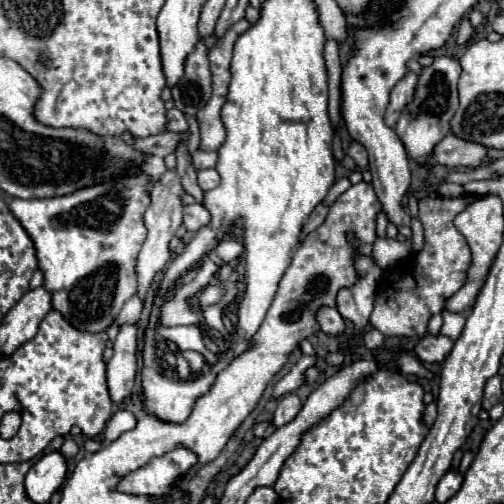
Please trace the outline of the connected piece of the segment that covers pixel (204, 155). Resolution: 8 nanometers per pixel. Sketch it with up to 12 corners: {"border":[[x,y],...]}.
{"border":[[194,152],[194,170],[214,168],[218,156],[214,152]]}

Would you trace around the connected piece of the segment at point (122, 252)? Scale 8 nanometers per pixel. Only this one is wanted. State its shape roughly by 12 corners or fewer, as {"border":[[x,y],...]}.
{"border":[[138,178],[12,200],[44,288],[82,332],[136,294]]}

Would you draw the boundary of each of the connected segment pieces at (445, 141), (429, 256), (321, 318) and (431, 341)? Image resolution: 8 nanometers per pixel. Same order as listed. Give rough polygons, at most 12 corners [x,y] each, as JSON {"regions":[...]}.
{"regions":[[[446,134],[432,158],[446,168],[476,168],[486,158],[484,146]],[[476,196],[418,202],[424,248],[382,282],[370,326],[424,336],[466,282],[470,248],[454,228]],[[336,308],[316,312],[322,332],[342,334],[344,320]],[[428,334],[416,344],[422,362],[444,362],[454,342]]]}

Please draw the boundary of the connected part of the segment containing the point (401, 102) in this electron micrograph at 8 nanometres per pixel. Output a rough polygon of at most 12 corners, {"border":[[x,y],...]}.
{"border":[[410,72],[390,92],[386,124],[394,126],[414,98],[418,76]]}

